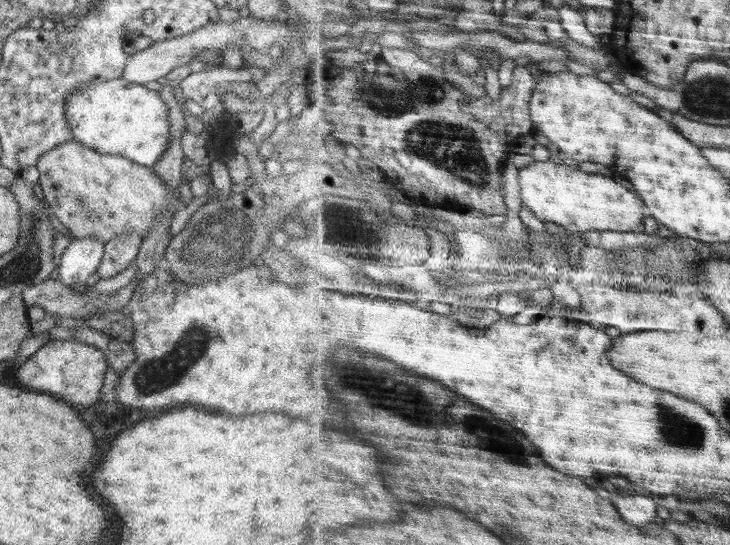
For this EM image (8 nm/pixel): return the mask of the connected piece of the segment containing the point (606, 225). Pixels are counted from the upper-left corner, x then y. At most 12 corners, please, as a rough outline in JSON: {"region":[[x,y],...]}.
{"region":[[565,163],[520,169],[523,204],[574,234],[641,231],[647,202]]}

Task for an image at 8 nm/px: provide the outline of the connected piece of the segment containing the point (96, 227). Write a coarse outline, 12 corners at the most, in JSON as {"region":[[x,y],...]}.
{"region":[[78,141],[37,190],[74,239],[144,236],[191,199],[151,167]]}

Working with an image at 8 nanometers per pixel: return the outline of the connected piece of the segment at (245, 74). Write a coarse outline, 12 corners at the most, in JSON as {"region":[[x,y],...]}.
{"region":[[222,65],[179,81],[183,96],[212,120],[226,112],[216,85],[258,83],[266,69]]}

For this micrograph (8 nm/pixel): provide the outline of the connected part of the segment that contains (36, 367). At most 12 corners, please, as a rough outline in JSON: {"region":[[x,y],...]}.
{"region":[[52,339],[19,366],[24,390],[88,406],[100,399],[105,354]]}

